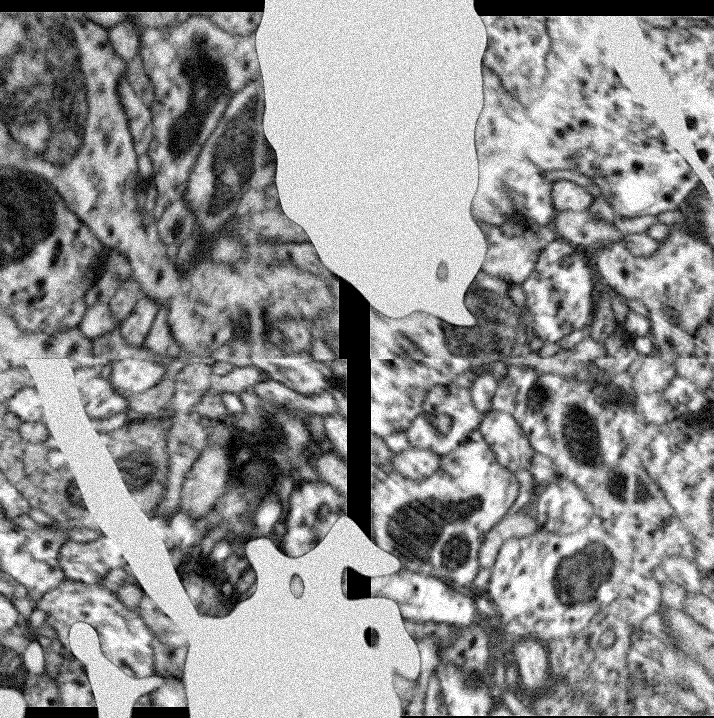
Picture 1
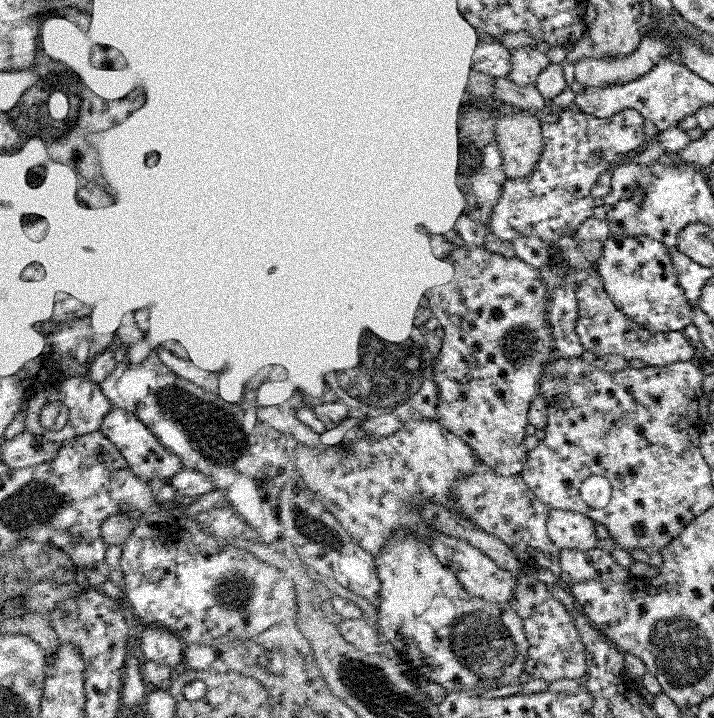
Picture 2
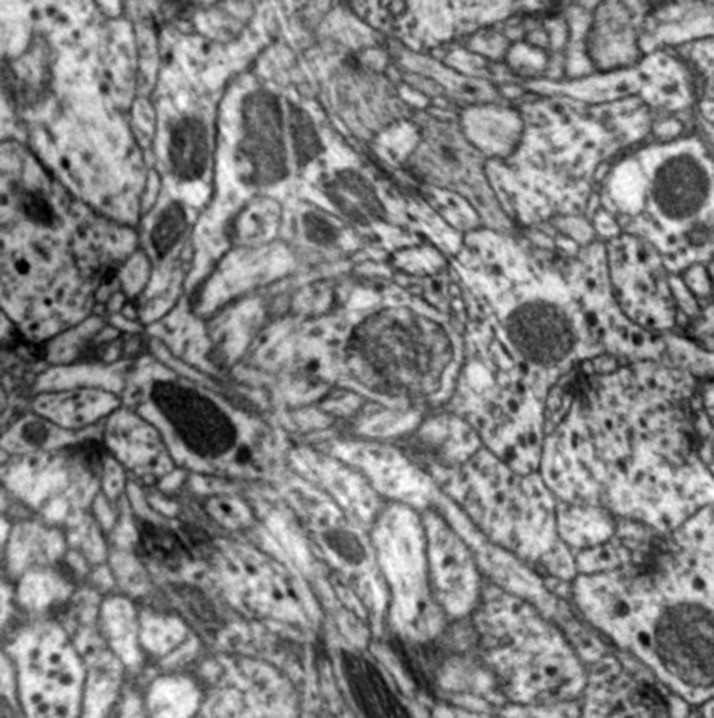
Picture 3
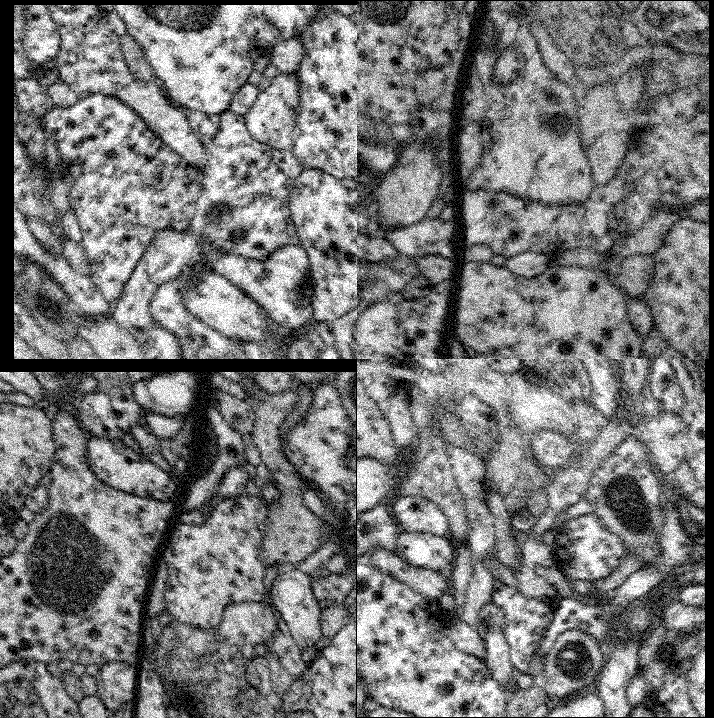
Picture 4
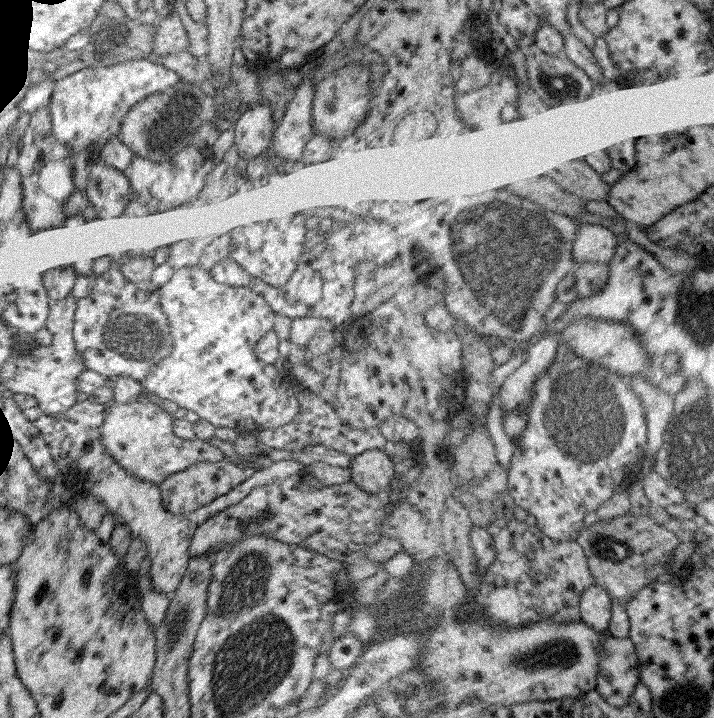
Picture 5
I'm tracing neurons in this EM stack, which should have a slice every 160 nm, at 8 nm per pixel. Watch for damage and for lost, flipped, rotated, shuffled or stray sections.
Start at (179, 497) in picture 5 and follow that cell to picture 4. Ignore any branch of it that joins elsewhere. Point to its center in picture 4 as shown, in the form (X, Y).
(88, 585)

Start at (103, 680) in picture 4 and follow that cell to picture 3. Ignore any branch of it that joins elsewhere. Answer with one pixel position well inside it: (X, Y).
(429, 259)

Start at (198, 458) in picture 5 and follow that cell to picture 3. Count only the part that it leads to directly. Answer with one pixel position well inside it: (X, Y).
(629, 440)

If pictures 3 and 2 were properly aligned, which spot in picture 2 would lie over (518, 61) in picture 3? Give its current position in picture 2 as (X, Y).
(544, 69)

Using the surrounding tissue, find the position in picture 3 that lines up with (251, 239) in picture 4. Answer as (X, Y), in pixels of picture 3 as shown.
(461, 502)

